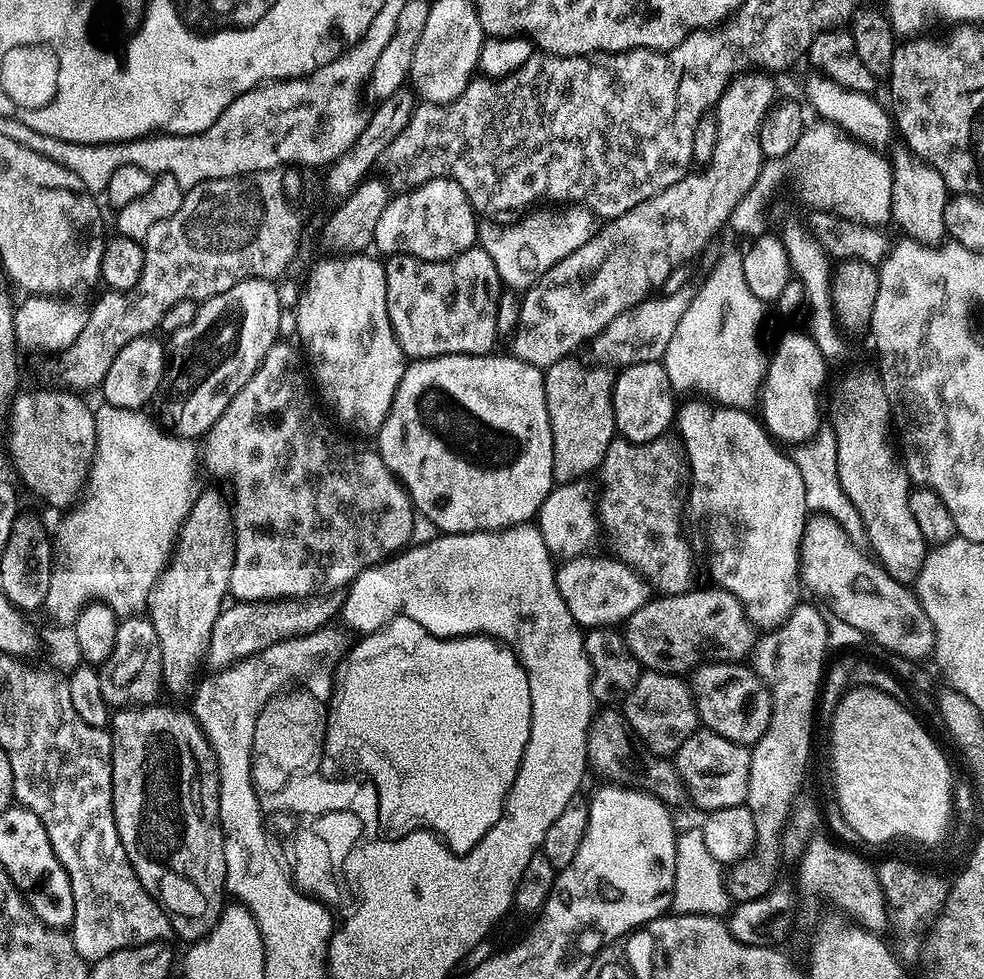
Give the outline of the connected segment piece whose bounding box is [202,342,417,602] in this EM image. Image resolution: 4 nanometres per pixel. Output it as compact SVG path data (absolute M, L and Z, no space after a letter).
M283 342L272 344L270 346L270 350L262 358L260 365L258 365L254 370L253 376L248 382L246 382L244 386L242 386L242 390L238 390L238 394L234 395L233 400L230 402L230 406L226 406L226 410L224 411L224 420L226 421L226 424L229 424L229 428L224 432L224 427L226 426L225 421L219 420L218 422L214 422L214 426L207 432L206 439L203 441L203 443L205 442L204 448L202 444L203 463L204 460L206 463L208 463L208 468L213 472L214 475L229 476L229 478L232 479L233 486L236 487L236 500L234 496L234 515L232 517L232 521L236 527L236 553L234 554L233 573L230 574L228 591L233 597L235 597L237 601L240 602L246 600L282 600L285 598L299 598L301 596L315 596L317 594L323 594L326 592L335 592L337 590L347 589L348 585L356 579L358 574L362 574L365 572L365 570L367 570L367 568L376 567L377 564L397 555L397 553L399 553L401 550L407 549L412 538L412 526L417 513L412 507L412 500L408 496L408 491L406 491L403 484L401 484L399 479L397 479L397 477L394 475L393 469L392 472L390 469L388 469L387 462L384 461L378 453L371 452L371 450L368 448L355 448L350 441L343 440L343 438L340 436L335 436L335 434L328 429L327 422L320 417L320 412L318 409L316 409L316 404L314 401L312 401L311 394L308 393L308 384L310 388L310 380L309 377L308 380L306 377L304 377L304 364L302 361L300 361L299 354L296 353L290 345L283 344Z

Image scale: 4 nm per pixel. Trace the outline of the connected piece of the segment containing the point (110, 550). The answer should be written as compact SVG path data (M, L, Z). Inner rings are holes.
M101 403L99 407L100 409L97 407L94 412L96 418L96 453L92 459L92 468L88 472L82 495L61 515L65 516L61 518L60 525L54 528L54 563L50 574L52 612L72 612L72 608L76 608L76 604L80 605L80 600L84 600L84 596L104 596L101 603L108 604L110 610L116 613L117 617L127 618L145 611L148 596L167 567L176 545L180 526L192 508L194 493L198 488L196 485L198 448L193 441L186 440L182 436L173 436L171 432L161 427L153 417L152 421L150 417L143 416L145 414L143 411L135 408L119 408L106 403ZM56 592L60 592L60 596L64 596L64 600L56 600Z

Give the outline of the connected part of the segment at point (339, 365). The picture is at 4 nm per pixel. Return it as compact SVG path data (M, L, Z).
M344 254L341 255L339 258L330 258L328 259L330 261L318 265L316 270L309 276L308 286L305 288L304 293L301 294L300 305L298 305L296 308L296 332L298 335L300 335L301 342L304 343L310 351L312 351L313 358L316 359L318 363L320 363L320 365L318 365L316 368L316 380L314 376L315 387L316 384L318 387L320 387L320 392L322 395L324 395L325 402L328 403L334 411L336 411L337 418L340 419L342 423L349 424L349 426L352 427L353 430L356 432L376 432L379 430L380 427L383 426L384 423L389 423L390 413L392 411L392 403L394 402L394 394L398 390L398 382L402 378L402 374L404 373L406 367L406 357L404 355L404 351L402 351L398 346L396 335L394 334L394 330L392 329L392 323L390 322L390 318L388 317L388 307L386 306L386 274L384 273L383 263L381 263L379 259L376 261L375 258L377 259L377 257L375 255L372 255L373 257L368 255L372 254Z

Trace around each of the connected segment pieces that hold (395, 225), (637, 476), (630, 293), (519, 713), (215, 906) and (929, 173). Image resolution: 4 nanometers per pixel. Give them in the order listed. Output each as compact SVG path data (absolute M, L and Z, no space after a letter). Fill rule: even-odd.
M443 178L431 180L389 199L378 230L374 230L374 248L383 254L401 252L423 260L451 260L477 243L477 227L478 213L462 186Z
M665 434L641 444L632 444L623 438L612 440L599 466L599 476L598 528L612 547L611 555L631 566L657 593L673 596L689 591L694 584L692 575L696 572L696 564L692 561L692 548L684 537L690 469L683 440L676 434Z
M768 74L736 77L714 105L718 146L714 146L710 162L703 165L702 170L689 171L687 176L674 182L674 186L666 186L666 190L646 198L646 202L638 202L638 206L626 210L626 214L613 216L601 223L604 225L600 224L584 245L546 270L540 280L523 293L520 320L510 337L511 355L541 370L547 370L554 362L565 360L577 351L575 348L582 347L584 343L585 347L595 340L602 329L610 326L614 318L618 318L618 314L641 304L657 290L663 289L666 278L670 278L672 271L684 268L687 260L694 259L711 236L729 223L731 212L753 186L761 165L766 160L759 146L759 134L761 121L777 99L776 84L772 80L775 79Z
M395 616L389 624L384 624L376 632L369 632L361 635L360 640L349 647L348 653L340 661L340 681L339 688L336 691L336 701L333 701L333 713L331 718L331 725L328 733L328 748L330 749L330 755L333 758L338 758L338 762L346 762L347 765L359 766L365 768L371 772L372 776L376 778L377 784L380 784L380 794L383 803L383 819L384 825L392 829L393 832L404 832L409 827L420 824L428 824L437 830L444 832L446 835L446 842L452 843L452 848L463 850L469 848L473 841L476 840L480 833L484 832L484 828L488 824L492 824L496 819L497 812L500 811L500 802L504 797L504 792L510 790L510 786L514 784L514 778L518 774L520 769L520 762L522 760L522 754L524 753L526 742L529 741L530 736L530 701L528 700L528 687L525 683L524 674L520 672L520 668L516 666L516 663L512 663L512 656L508 655L508 652L503 652L499 644L495 640L486 636L466 636L463 638L441 638L433 637L432 633L425 630L421 624L412 620L408 616Z
M157 702L147 706L125 708L117 711L111 717L110 728L112 733L112 809L114 822L118 826L118 838L122 838L122 846L134 866L134 874L138 874L138 882L142 882L149 894L153 896L172 918L172 930L177 937L195 942L204 939L208 932L220 920L226 903L226 854L224 853L224 834L219 818L219 766L216 764L214 750L200 723L191 711L179 712L176 708L167 708L164 702Z
M896 142L890 148L892 165L892 220L901 228L901 233L924 243L941 241L946 234L944 211L950 195L946 182L938 170L916 155L903 143Z

